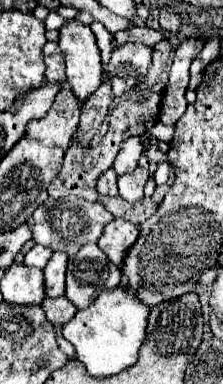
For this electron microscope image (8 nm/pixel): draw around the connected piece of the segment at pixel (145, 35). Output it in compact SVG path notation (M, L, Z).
M131 27L131 29L119 31L113 39L113 45L125 43L125 41L135 41L135 43L143 43L147 47L155 47L161 39L165 39L163 31L155 31L155 29L149 29L149 27Z

